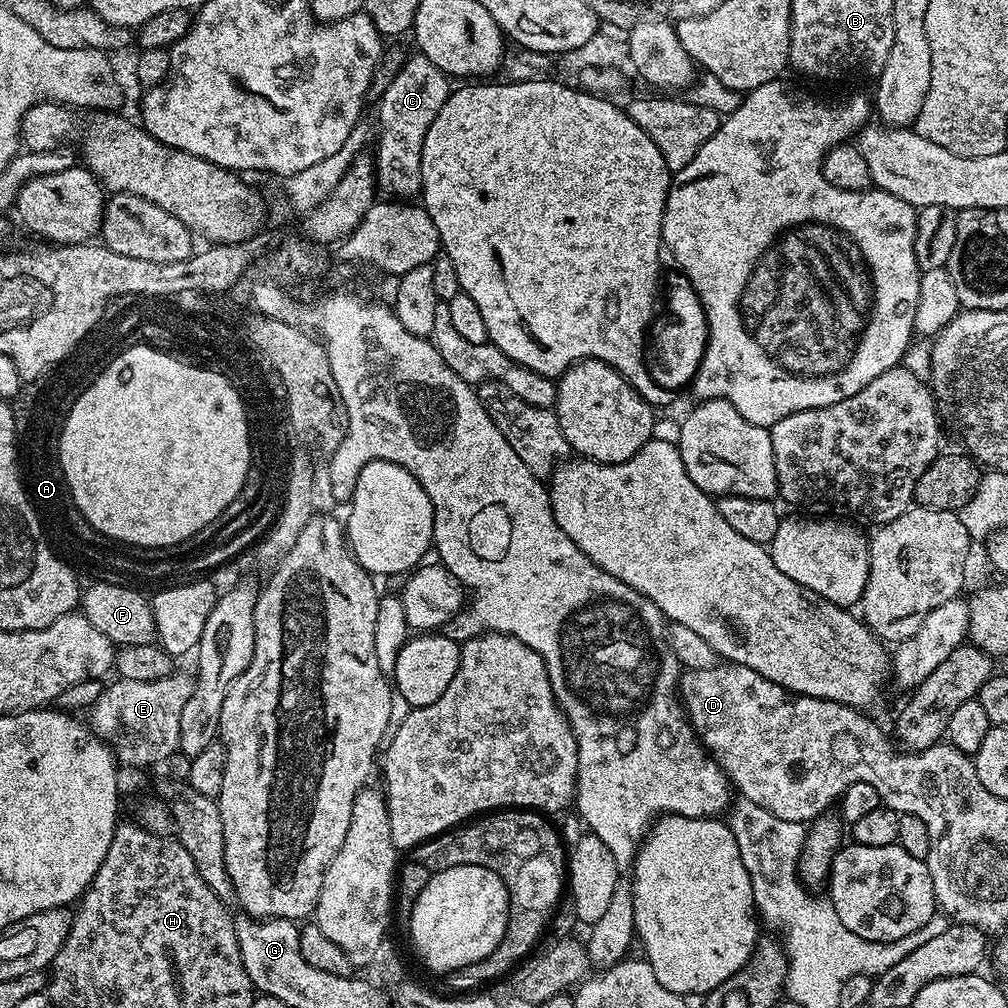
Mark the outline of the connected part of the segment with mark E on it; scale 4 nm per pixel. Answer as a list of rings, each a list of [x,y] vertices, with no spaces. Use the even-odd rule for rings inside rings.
[[[177,671],[175,674],[167,676],[166,678],[158,678],[154,682],[130,682],[129,680],[121,680],[119,678],[113,679],[113,684],[109,683],[107,687],[105,687],[104,693],[100,695],[100,697],[92,703],[92,707],[87,709],[86,716],[88,716],[88,720],[86,719],[87,727],[92,729],[92,732],[95,736],[99,736],[101,740],[104,741],[105,744],[108,745],[109,748],[112,749],[113,757],[120,766],[131,766],[133,768],[142,770],[145,769],[146,764],[152,764],[155,760],[163,761],[165,758],[172,755],[173,752],[179,749],[179,718],[182,713],[182,706],[185,705],[186,700],[190,698],[192,692],[193,685],[193,677],[191,675],[188,676],[184,672]]]

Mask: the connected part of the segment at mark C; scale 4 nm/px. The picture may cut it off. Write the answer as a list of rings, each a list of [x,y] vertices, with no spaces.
[[[422,54],[409,55],[405,59],[401,72],[394,82],[386,89],[386,94],[381,98],[378,111],[380,111],[380,141],[376,144],[376,168],[379,171],[376,174],[378,179],[379,191],[385,197],[391,198],[396,202],[412,202],[421,195],[422,186],[422,148],[426,142],[426,132],[430,130],[430,122],[438,118],[438,110],[446,102],[450,91],[449,77],[430,58]]]

